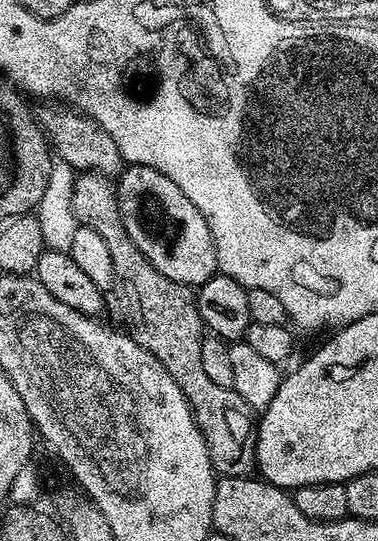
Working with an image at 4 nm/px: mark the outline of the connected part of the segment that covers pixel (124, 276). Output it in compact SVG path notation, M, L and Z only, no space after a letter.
M78 173L74 178L72 211L76 215L79 225L92 227L92 231L99 232L104 238L104 243L108 243L108 251L112 254L112 267L116 267L116 289L117 292L122 292L122 301L126 304L126 321L130 324L128 326L130 338L136 343L140 343L140 347L144 347L144 351L156 355L156 359L160 359L164 371L168 371L168 375L172 375L172 379L176 379L176 387L180 387L180 391L184 391L184 399L188 399L196 423L206 440L208 455L215 474L222 477L251 476L258 463L256 459L256 413L248 403L244 403L244 399L240 399L236 390L212 383L212 379L208 379L208 374L204 371L202 360L200 360L204 326L198 310L195 290L184 283L176 283L176 279L168 279L168 275L156 271L156 267L152 267L152 263L148 263L144 251L140 251L140 247L136 247L136 243L132 243L132 239L128 235L128 227L124 227L124 219L120 215L118 190L111 178L99 173Z

